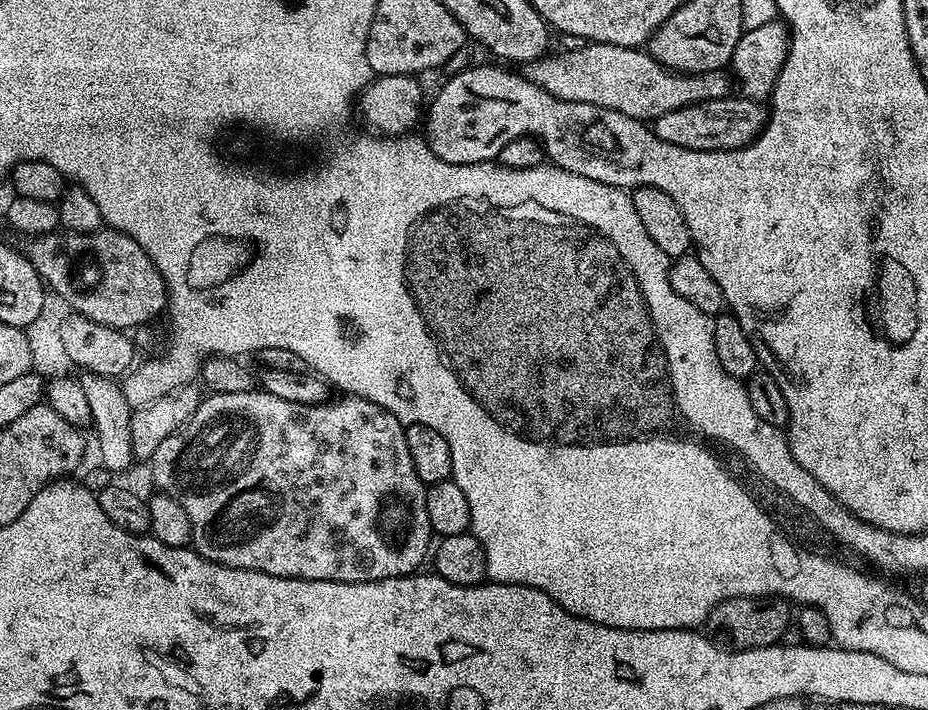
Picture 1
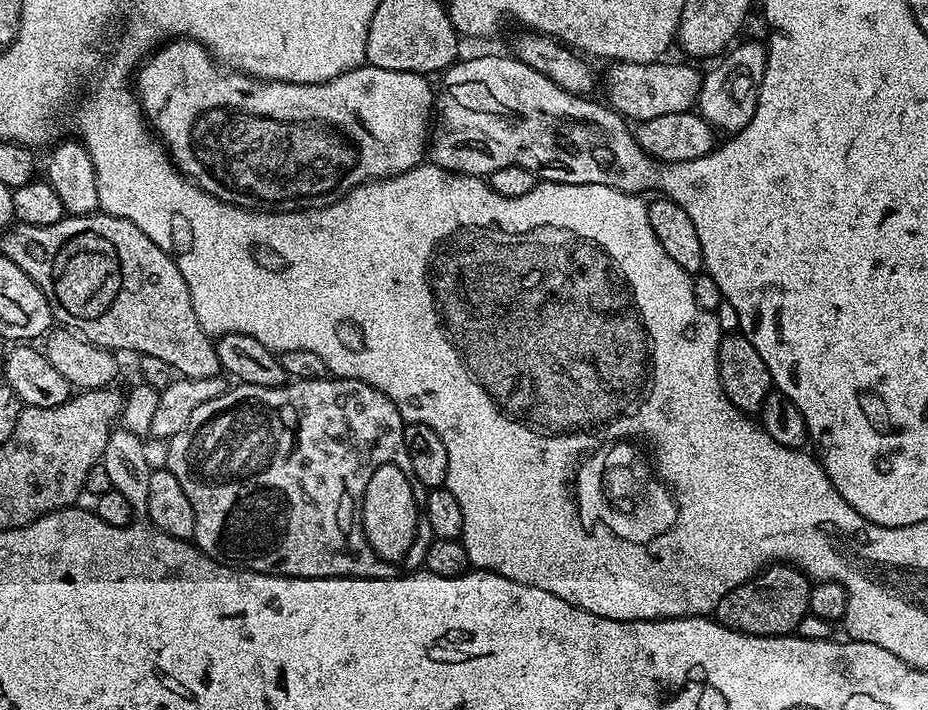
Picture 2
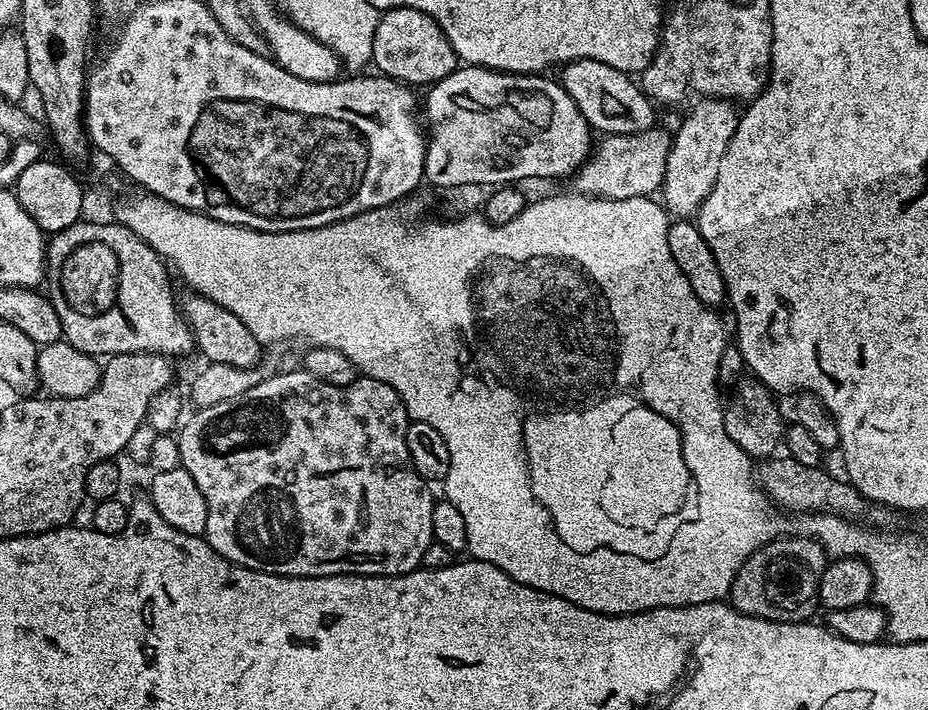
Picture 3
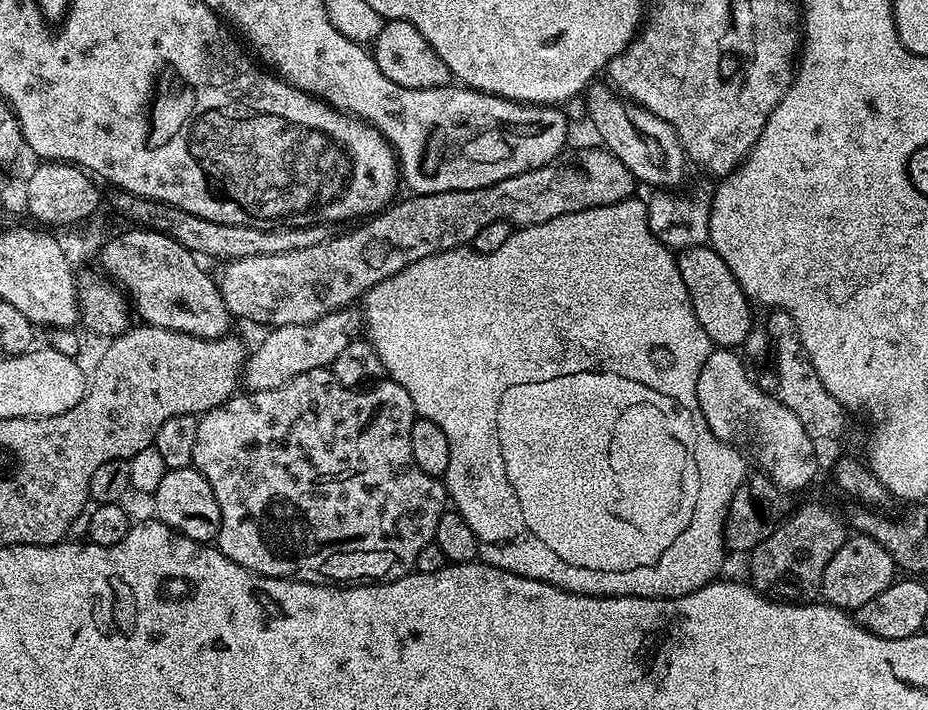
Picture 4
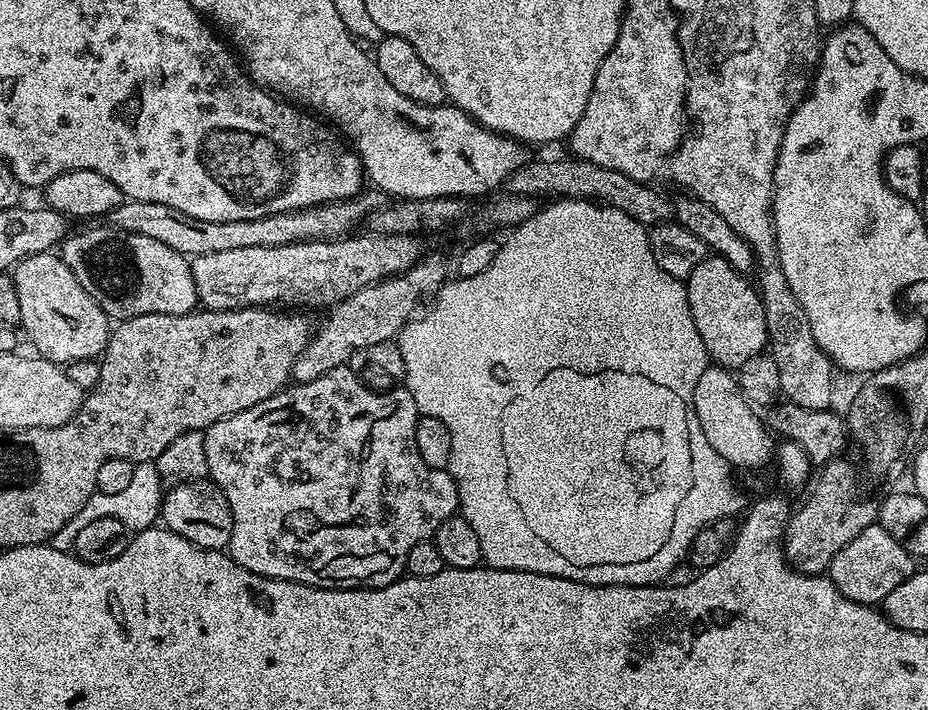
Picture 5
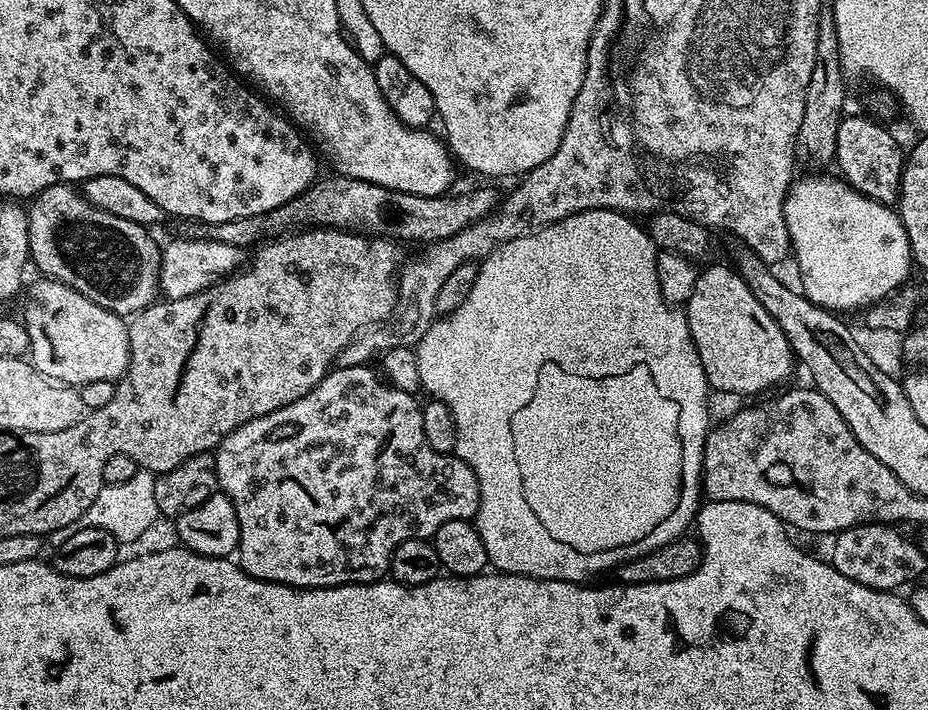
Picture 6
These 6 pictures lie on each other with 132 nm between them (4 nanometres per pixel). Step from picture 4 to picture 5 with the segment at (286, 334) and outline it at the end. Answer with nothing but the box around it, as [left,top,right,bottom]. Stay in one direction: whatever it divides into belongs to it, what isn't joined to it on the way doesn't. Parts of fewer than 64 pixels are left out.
[292,254,445,384]

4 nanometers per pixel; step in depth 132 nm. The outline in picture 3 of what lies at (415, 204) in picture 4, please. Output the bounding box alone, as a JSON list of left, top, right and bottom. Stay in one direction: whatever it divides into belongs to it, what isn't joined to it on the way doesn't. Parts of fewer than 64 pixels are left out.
[571,126,673,200]

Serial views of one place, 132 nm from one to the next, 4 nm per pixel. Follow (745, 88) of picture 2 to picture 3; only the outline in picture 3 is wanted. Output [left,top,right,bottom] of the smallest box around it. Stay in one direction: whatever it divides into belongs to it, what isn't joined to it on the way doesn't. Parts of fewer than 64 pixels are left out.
[662,98,740,218]

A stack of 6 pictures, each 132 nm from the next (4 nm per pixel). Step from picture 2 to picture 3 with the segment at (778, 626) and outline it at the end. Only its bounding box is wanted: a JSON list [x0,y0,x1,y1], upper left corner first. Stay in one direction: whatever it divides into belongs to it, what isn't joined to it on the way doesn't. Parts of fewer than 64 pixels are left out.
[730,534,830,624]

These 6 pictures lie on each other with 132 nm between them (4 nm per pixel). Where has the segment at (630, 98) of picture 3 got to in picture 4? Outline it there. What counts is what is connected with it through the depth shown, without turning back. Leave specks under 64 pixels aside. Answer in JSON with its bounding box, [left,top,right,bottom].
[587,82,686,190]

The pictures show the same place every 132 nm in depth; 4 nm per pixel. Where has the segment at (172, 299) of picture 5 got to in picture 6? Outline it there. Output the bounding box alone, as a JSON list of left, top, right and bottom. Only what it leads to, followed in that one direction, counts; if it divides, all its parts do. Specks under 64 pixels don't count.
[27,184,161,317]

